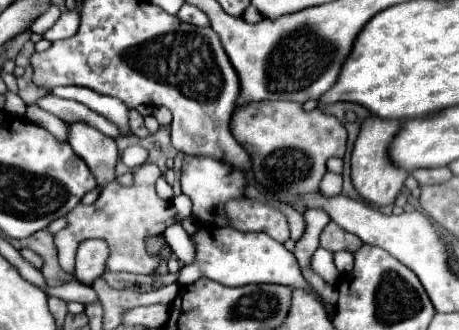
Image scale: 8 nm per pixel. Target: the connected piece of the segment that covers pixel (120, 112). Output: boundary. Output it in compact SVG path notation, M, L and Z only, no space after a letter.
M55 86L53 94L59 98L71 98L77 100L85 106L89 106L93 112L109 118L111 122L115 122L123 132L129 132L129 124L127 124L127 106L113 96L105 96L105 94L97 94L89 88L81 88L81 86Z

